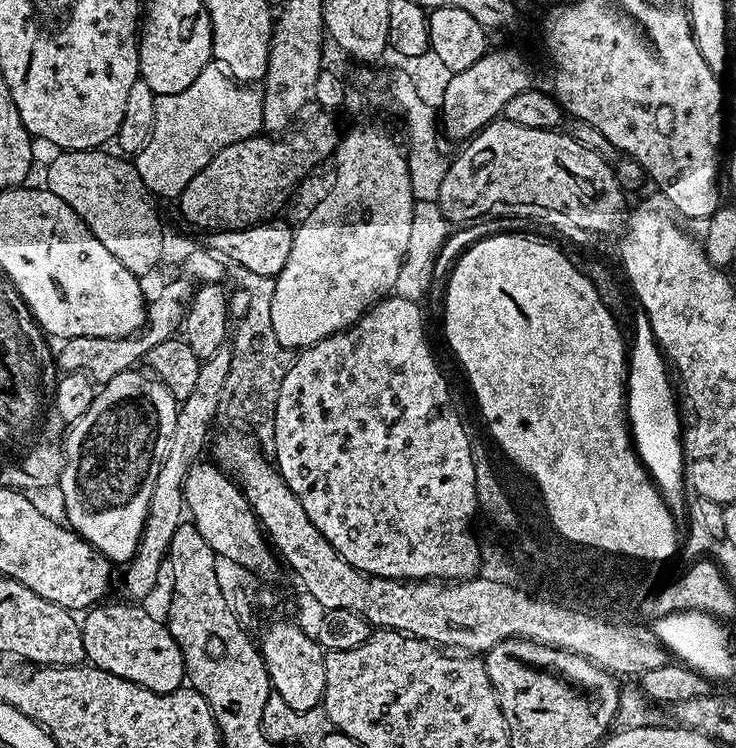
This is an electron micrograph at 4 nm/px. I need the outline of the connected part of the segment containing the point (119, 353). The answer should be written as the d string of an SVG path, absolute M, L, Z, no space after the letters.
M178 278L176 280L170 281L154 298L147 303L146 306L146 327L140 329L136 333L130 336L76 336L73 339L65 340L61 343L61 350L56 354L56 360L58 356L58 364L61 367L60 370L64 372L76 372L84 371L87 373L93 381L100 386L108 384L111 378L117 376L117 374L122 372L127 372L133 369L154 346L158 346L160 342L171 339L177 330L181 327L183 323L184 316L184 304L192 298L192 293L194 291L193 283L192 285L182 279Z

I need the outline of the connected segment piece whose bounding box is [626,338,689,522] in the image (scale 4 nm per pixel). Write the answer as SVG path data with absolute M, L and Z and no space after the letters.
M655 339L640 340L630 348L630 371L626 377L626 411L634 447L648 475L652 477L669 508L672 519L680 522L689 515L689 505L684 502L686 492L686 448L680 445L680 416L676 413L676 400L664 373L666 360Z

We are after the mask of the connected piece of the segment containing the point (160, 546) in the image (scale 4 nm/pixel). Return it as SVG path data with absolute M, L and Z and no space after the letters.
M225 346L214 354L214 358L200 361L198 379L190 398L179 401L174 422L174 434L170 438L168 452L160 464L156 485L150 498L148 517L144 523L144 533L135 556L127 561L124 572L124 588L129 592L131 599L140 602L143 596L148 596L156 588L160 580L160 567L165 567L170 538L174 538L174 530L182 523L186 516L184 502L184 479L189 469L201 459L200 451L205 451L210 440L208 430L212 426L212 419L216 412L221 411L222 394L226 390L226 374L230 374L231 347Z

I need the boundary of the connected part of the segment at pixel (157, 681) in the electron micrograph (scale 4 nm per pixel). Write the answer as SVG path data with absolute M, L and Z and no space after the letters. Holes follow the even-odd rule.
M135 603L108 604L87 610L82 620L84 655L95 667L126 678L152 692L172 692L185 683L184 659L163 619L155 620ZM136 607L136 608L135 608ZM86 617L86 618L85 618Z

